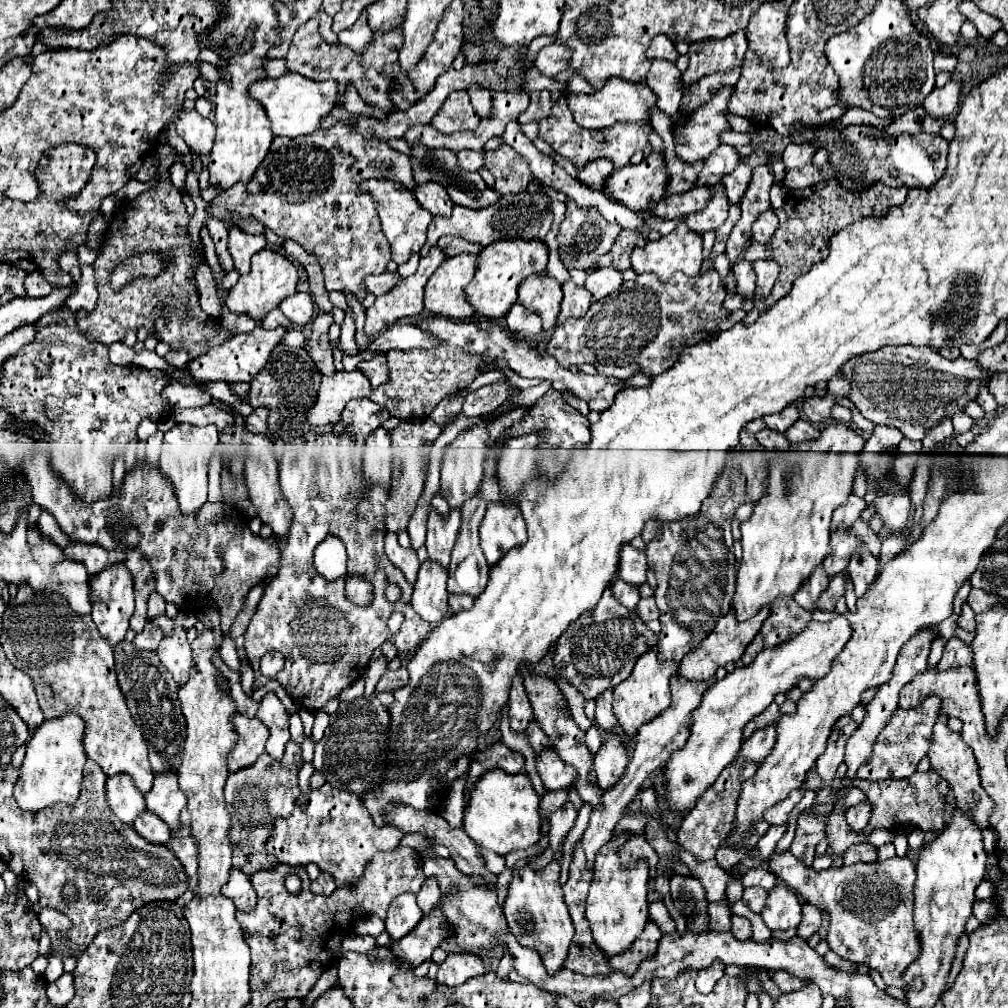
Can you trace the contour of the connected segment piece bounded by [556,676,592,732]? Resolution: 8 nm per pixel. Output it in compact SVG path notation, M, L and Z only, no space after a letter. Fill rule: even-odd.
M558 676L556 681L560 690L567 699L571 715L573 716L575 722L581 730L586 732L592 726L592 722L587 718L584 712L584 697L571 683L561 676Z

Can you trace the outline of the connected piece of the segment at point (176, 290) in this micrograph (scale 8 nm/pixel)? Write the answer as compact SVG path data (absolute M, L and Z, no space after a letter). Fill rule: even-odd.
M169 170L159 174L157 184L151 190L139 194L125 208L127 212L117 212L109 224L101 252L93 262L99 290L97 306L89 314L75 312L77 328L81 328L89 340L107 346L121 342L129 330L145 328L149 336L153 336L157 342L169 344L171 350L185 348L189 352L189 360L203 356L211 346L235 336L217 318L207 316L199 306L195 270L201 264L201 254L197 254L197 246L189 236L187 226L191 216L181 202L179 190L173 188L169 180ZM141 252L161 252L161 256L173 256L173 264L169 264L169 268L165 268L165 272L153 280L133 280L133 284L125 284L121 292L113 292L113 288L109 288L109 272L113 272L121 260L129 256L141 256Z

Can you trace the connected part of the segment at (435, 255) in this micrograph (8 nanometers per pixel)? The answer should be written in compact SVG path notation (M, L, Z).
M433 246L433 248L429 250L429 254L419 260L419 268L417 268L417 272L415 272L413 276L401 280L393 290L389 290L387 294L379 296L379 298L375 300L375 304L373 304L371 308L367 308L367 320L365 320L365 328L363 328L365 334L367 334L367 336L377 336L379 332L383 332L387 326L391 326L393 322L397 322L399 318L417 316L417 314L423 310L423 288L425 288L429 276L441 266L443 260L445 260L443 250L441 250L439 246Z

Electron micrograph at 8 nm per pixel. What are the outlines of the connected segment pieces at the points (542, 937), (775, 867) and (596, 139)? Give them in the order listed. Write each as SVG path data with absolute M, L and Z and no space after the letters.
M553 860L543 870L533 870L529 866L515 870L503 912L509 930L517 936L517 942L521 946L535 948L549 974L559 972L567 960L571 938L575 932L567 906L563 902L563 890L559 884L559 862Z
M773 852L763 864L767 864L769 866L769 870L773 872L773 874L777 874L781 880L785 880L787 882L787 886L789 888L795 888L795 892L805 900L805 902L809 902L809 904L815 904L815 906L819 906L819 908L823 908L827 914L829 914L829 934L827 934L827 942L829 942L829 946L831 946L831 950L835 952L835 954L839 954L841 958L845 958L845 960L849 960L849 962L855 962L855 964L865 964L865 966L869 966L869 968L875 968L875 970L879 970L879 974L883 976L883 980L885 980L885 984L887 986L897 986L897 988L903 988L903 980L901 980L901 974L903 974L903 970L907 968L907 964L911 964L915 958L917 958L917 954L919 954L919 940L917 940L917 934L915 934L915 928L913 928L913 884L915 884L915 864L909 860L909 858L899 858L899 856L895 856L895 858L891 858L891 860L887 860L887 862L873 862L873 864L853 864L853 866L841 866L841 868L829 868L829 870L825 870L825 872L815 872L813 868L805 868L791 852Z
M563 96L559 100L555 100L553 108L551 108L551 116L539 120L539 136L563 158L571 160L577 168L585 166L589 160L595 158L607 158L615 164L615 168L623 168L629 164L629 158L643 150L649 142L649 134L651 134L653 126L649 120L639 120L639 122L621 122L621 124L613 124L609 128L601 128L597 132L589 130L589 128L581 128L575 120L573 114L567 106L567 102L563 102Z

